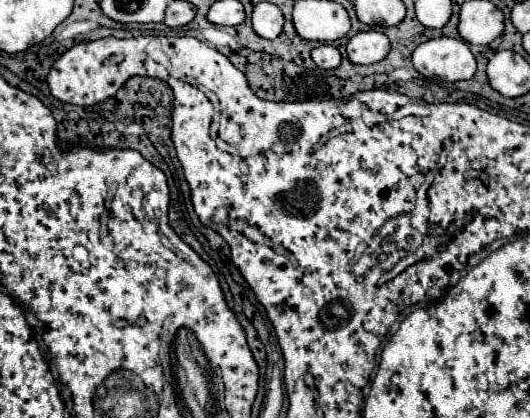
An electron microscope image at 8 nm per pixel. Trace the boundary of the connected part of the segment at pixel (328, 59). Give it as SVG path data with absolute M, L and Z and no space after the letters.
M320 45L312 51L312 61L320 67L320 69L336 69L342 63L342 55L336 47L332 45Z

